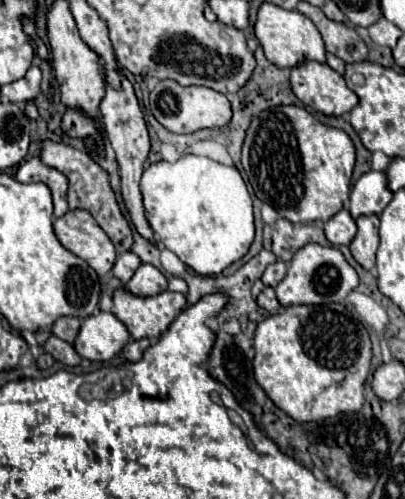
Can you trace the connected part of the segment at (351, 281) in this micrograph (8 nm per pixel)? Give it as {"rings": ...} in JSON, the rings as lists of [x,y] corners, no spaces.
{"rings":[[[306,244],[302,246],[288,264],[284,280],[276,286],[276,296],[282,306],[288,304],[330,304],[342,302],[344,296],[358,286],[356,270],[344,260],[342,252],[334,246]]]}

